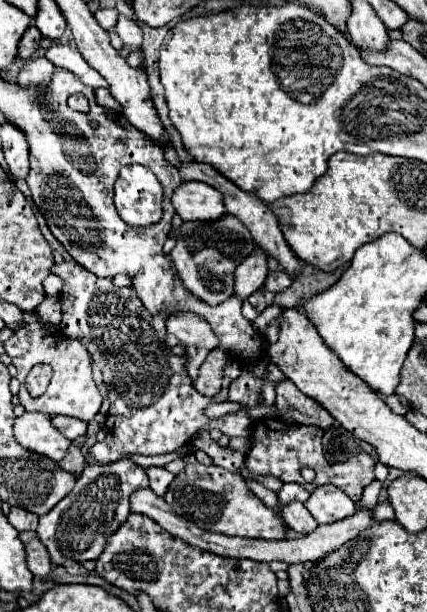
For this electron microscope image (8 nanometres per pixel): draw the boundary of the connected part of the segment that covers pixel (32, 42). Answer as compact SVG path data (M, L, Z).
M30 25L26 29L26 33L22 35L22 41L18 43L18 57L24 59L24 61L28 61L32 55L36 55L38 45L40 45L40 39L42 39L42 35L38 33L38 27L36 25Z

